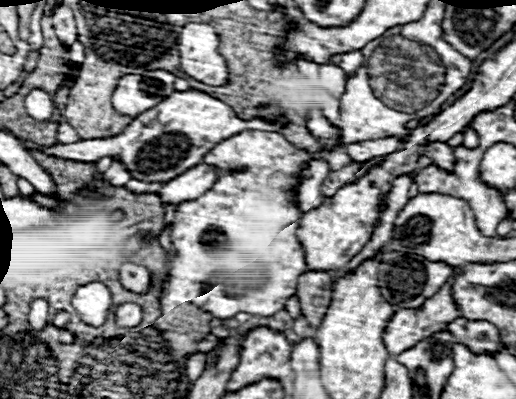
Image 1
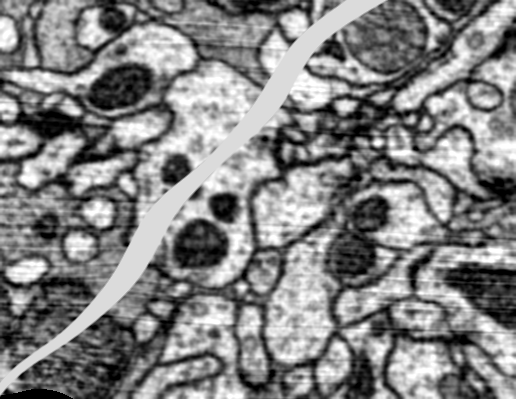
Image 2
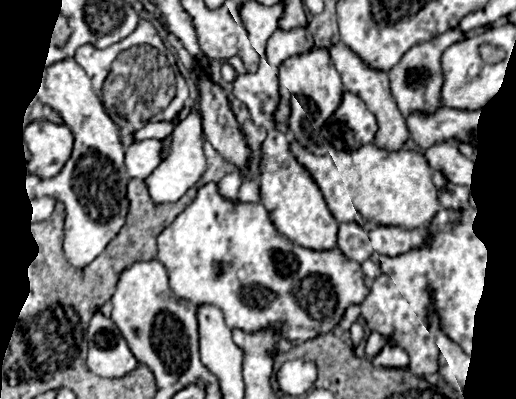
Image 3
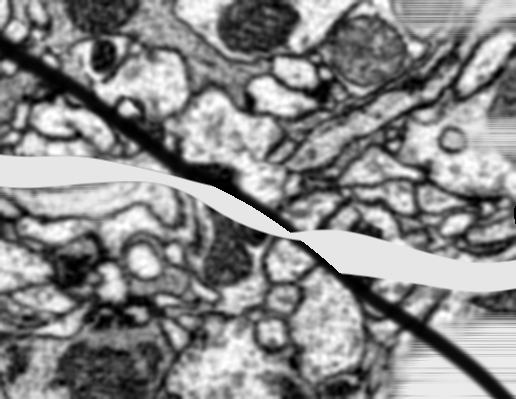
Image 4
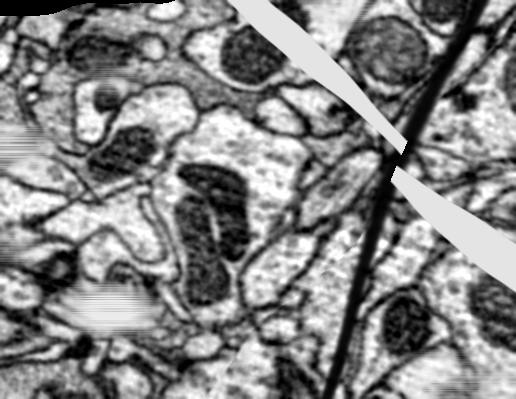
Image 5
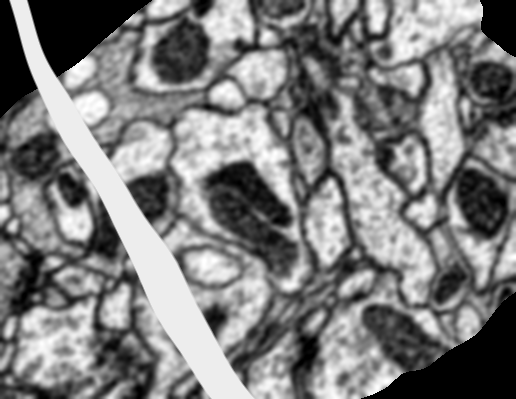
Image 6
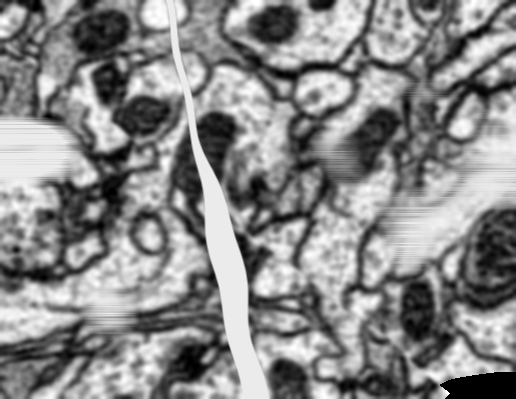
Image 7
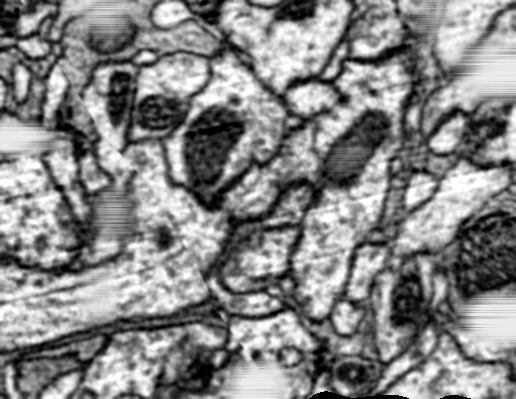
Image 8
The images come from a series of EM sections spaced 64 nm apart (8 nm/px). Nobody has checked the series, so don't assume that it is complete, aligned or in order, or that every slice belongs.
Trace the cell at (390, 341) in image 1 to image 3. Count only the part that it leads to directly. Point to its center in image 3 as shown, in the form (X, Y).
(372, 85)

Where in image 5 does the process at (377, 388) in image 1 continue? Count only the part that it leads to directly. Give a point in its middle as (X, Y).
(335, 313)

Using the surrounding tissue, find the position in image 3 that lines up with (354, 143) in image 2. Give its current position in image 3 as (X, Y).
(238, 135)

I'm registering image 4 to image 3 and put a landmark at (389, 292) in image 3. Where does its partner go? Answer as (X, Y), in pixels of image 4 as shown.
(238, 330)

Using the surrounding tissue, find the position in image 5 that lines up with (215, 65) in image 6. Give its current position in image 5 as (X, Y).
(276, 84)

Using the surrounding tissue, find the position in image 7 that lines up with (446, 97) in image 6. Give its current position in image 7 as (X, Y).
(460, 221)

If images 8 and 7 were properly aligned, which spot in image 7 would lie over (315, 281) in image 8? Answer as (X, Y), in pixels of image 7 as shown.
(327, 278)

